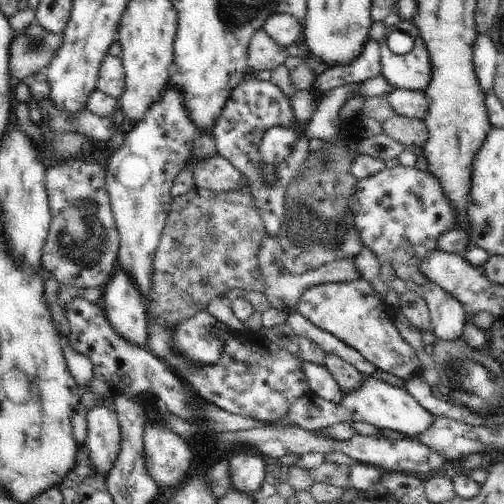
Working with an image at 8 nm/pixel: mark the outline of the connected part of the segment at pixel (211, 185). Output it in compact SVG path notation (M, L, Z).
M220 153L210 158L198 158L192 164L195 186L214 192L234 192L244 188L249 182L242 172L236 170Z

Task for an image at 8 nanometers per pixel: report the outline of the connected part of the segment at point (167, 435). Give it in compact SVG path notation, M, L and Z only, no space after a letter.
M160 418L145 426L144 450L146 470L150 478L164 490L178 486L192 464L190 446L170 428L164 428Z

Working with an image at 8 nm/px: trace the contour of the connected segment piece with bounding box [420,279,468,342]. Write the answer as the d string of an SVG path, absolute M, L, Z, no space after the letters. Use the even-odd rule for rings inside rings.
M427 279L421 287L428 306L432 328L439 340L458 340L464 332L468 316L464 306L444 288Z

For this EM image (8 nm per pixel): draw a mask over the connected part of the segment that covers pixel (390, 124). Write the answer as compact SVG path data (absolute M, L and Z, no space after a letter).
M394 115L382 123L383 132L406 146L407 149L422 148L428 140L428 130L423 120Z

